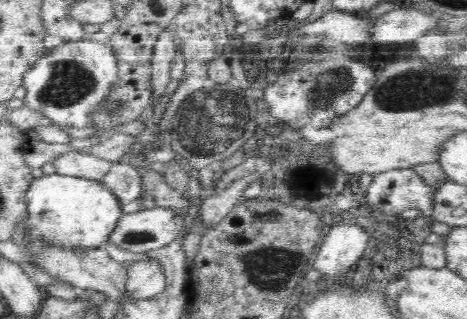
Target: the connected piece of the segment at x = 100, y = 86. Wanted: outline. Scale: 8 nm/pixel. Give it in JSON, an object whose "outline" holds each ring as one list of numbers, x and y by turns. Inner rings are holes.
{"outline":[[93,40,65,41,62,46,49,49,33,69,23,78,27,90,25,105,33,108,58,126,88,126,88,110,100,101,109,85,116,79,116,58,112,46]]}

